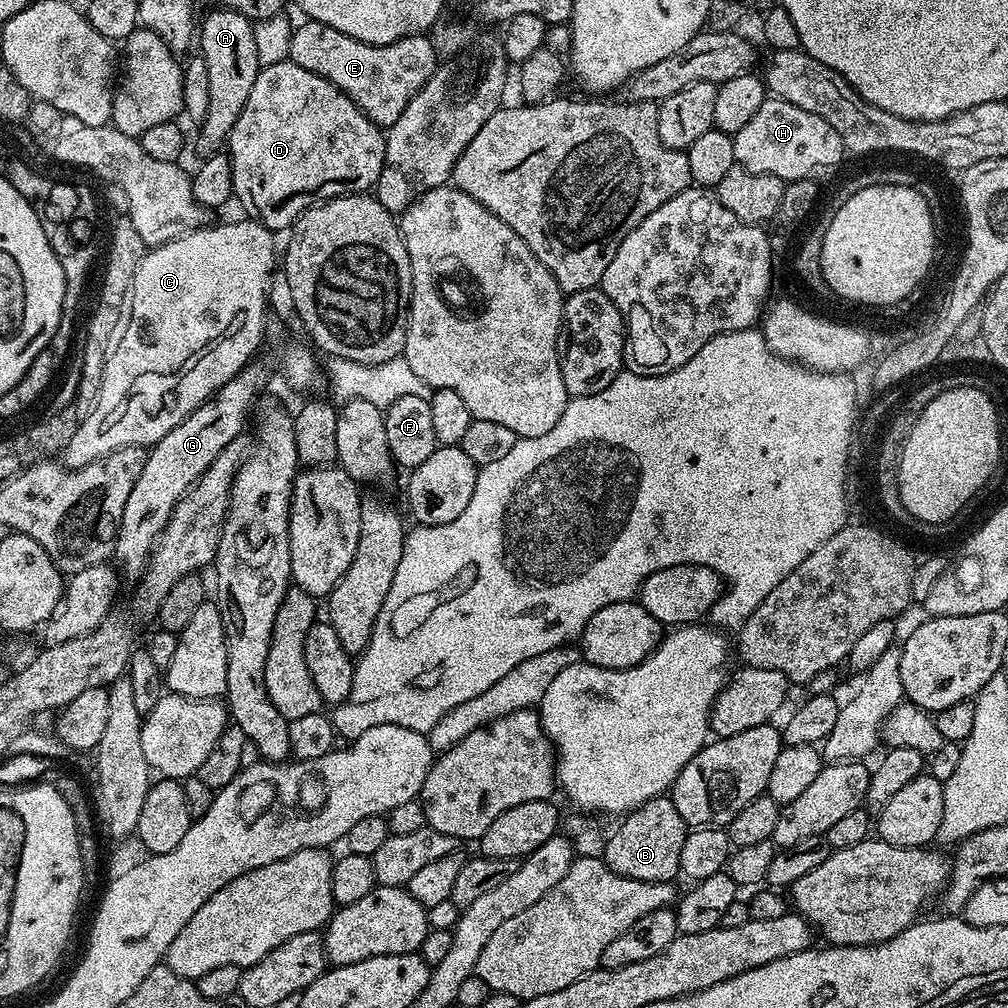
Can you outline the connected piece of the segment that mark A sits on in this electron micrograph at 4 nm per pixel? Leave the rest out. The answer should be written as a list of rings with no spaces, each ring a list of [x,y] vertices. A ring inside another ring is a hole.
[[[213,8],[213,12],[198,24],[198,52],[206,62],[206,75],[210,82],[209,109],[206,110],[206,118],[198,126],[194,144],[198,156],[202,158],[225,147],[230,130],[234,128],[239,114],[242,114],[246,98],[250,98],[250,90],[261,69],[253,21],[233,8]]]

